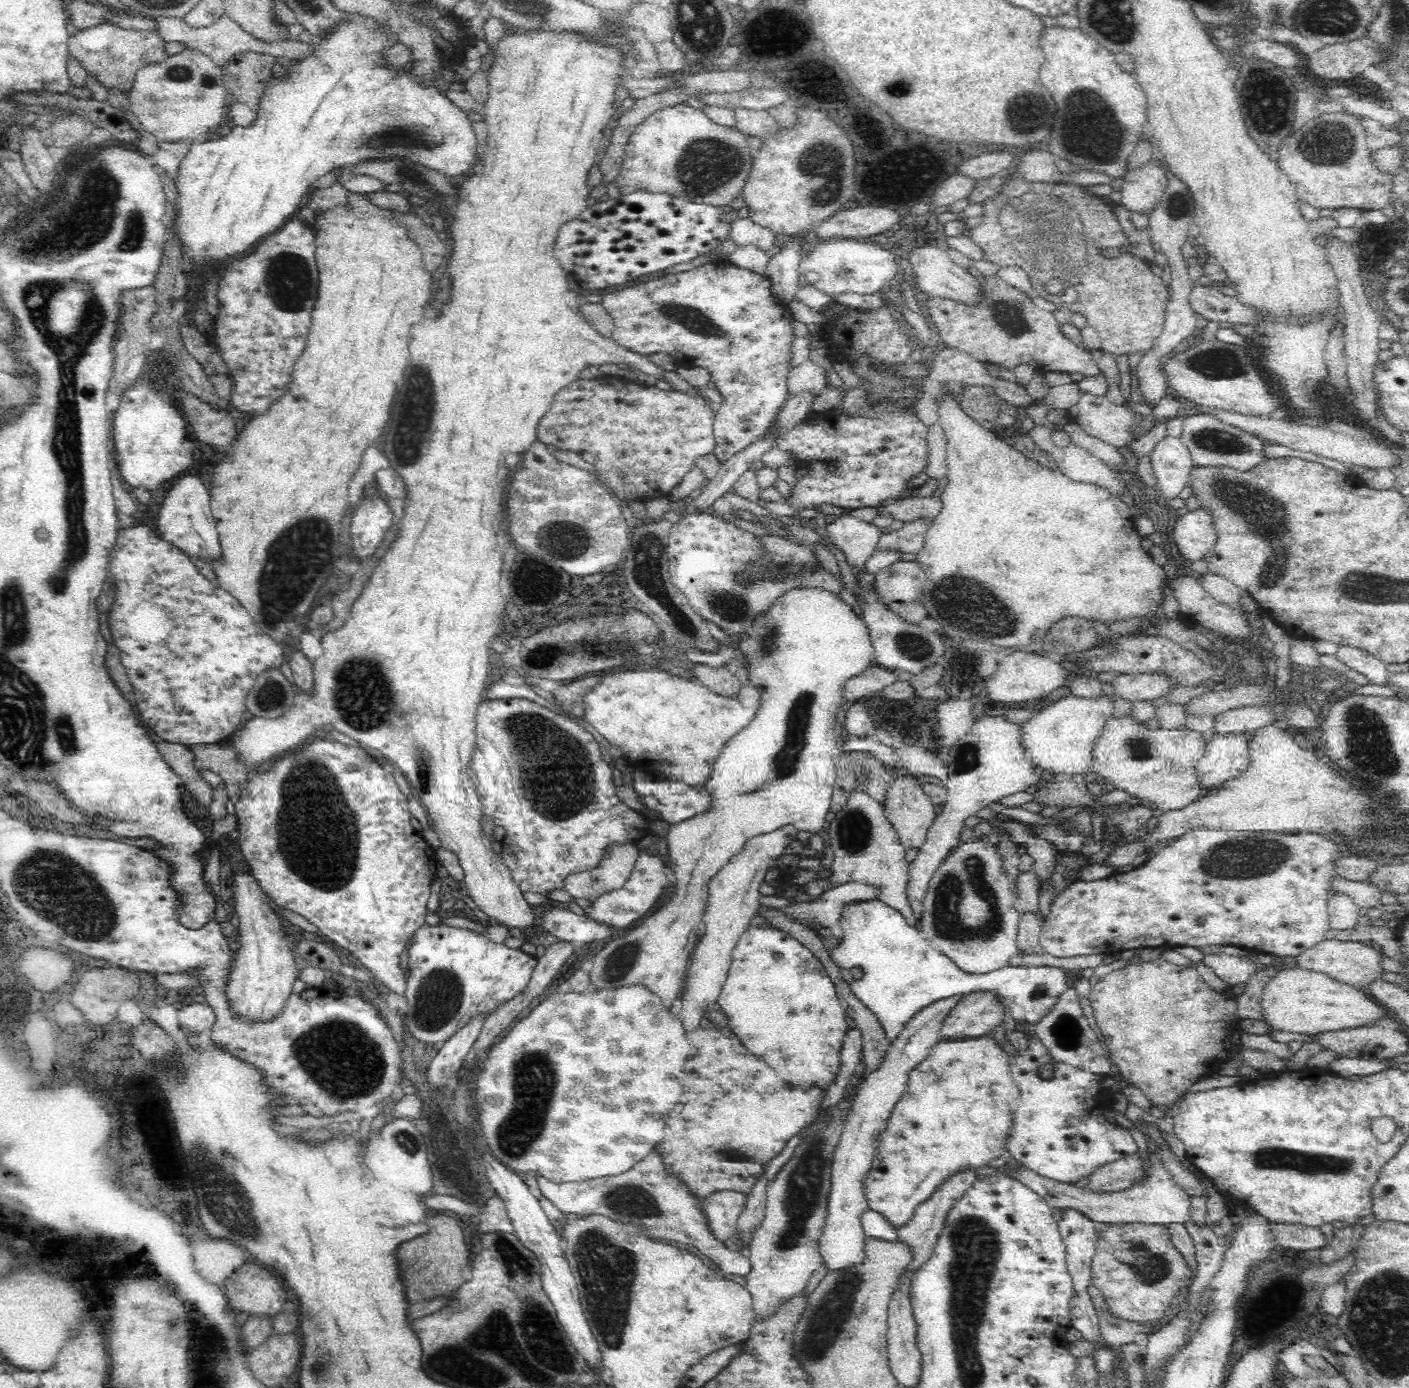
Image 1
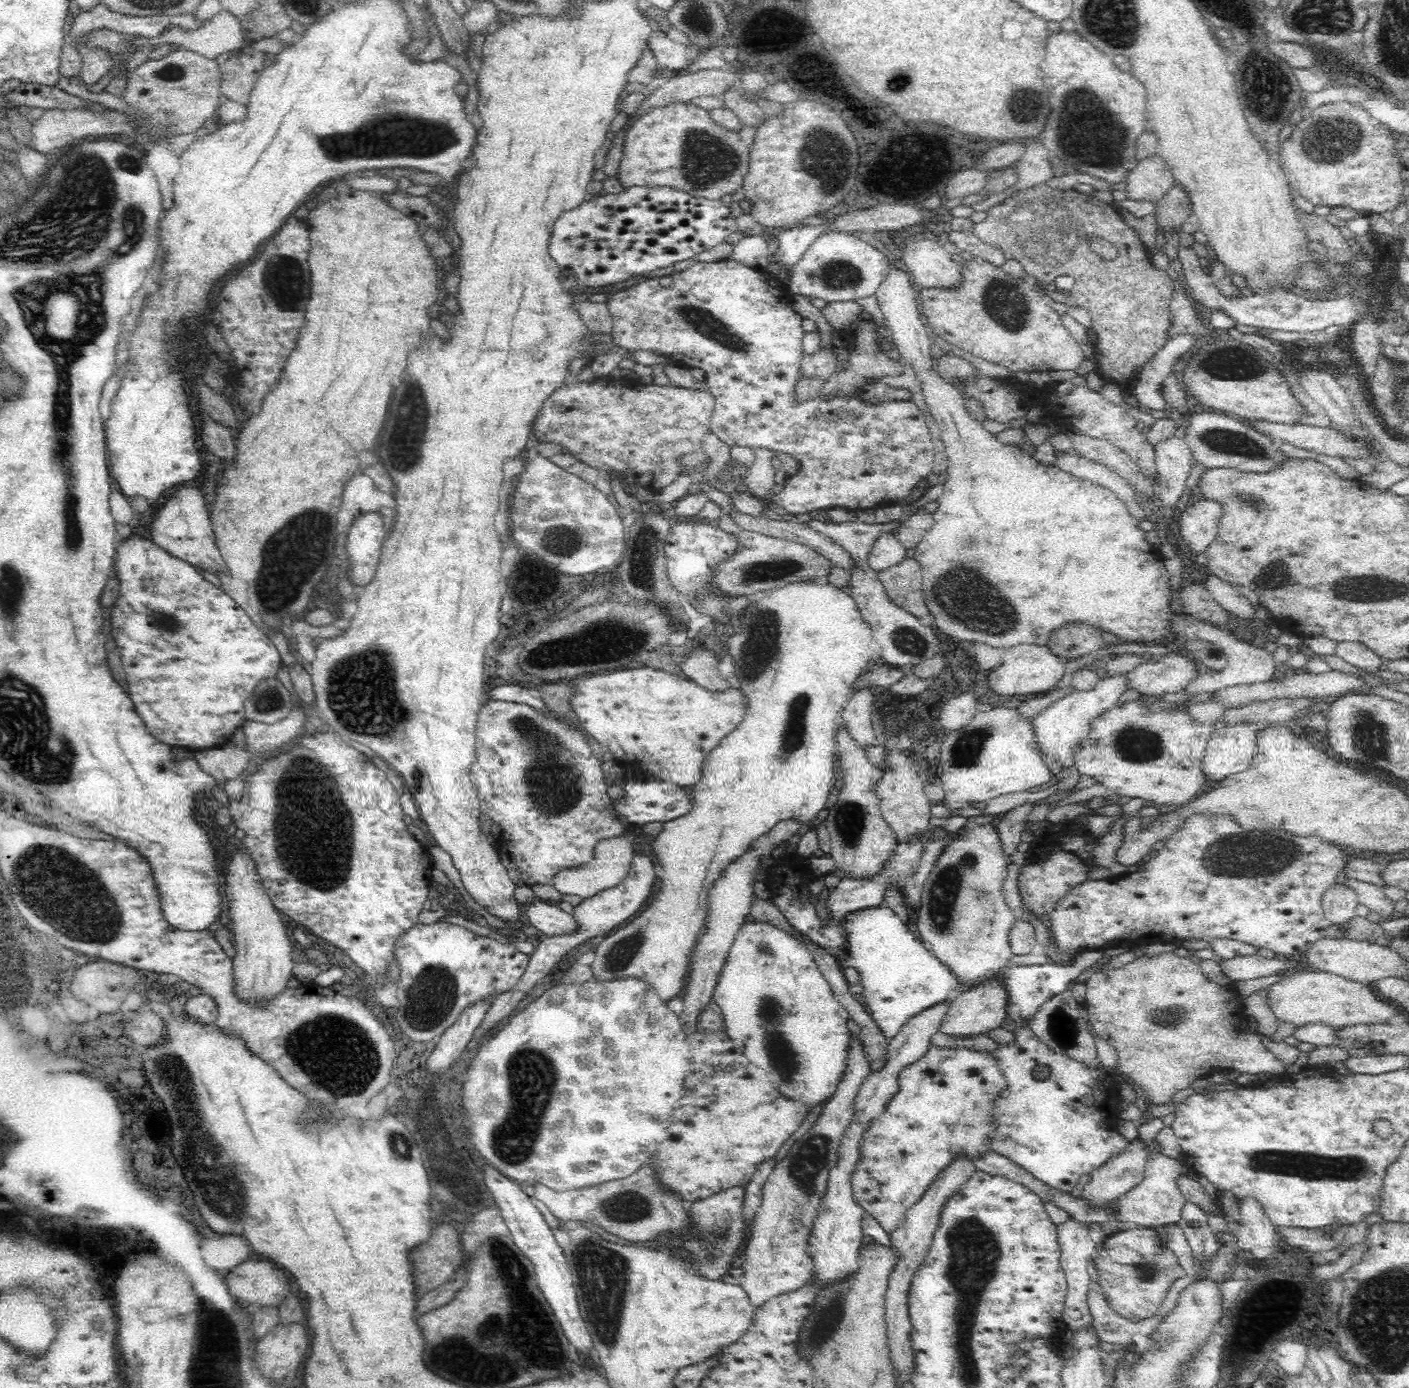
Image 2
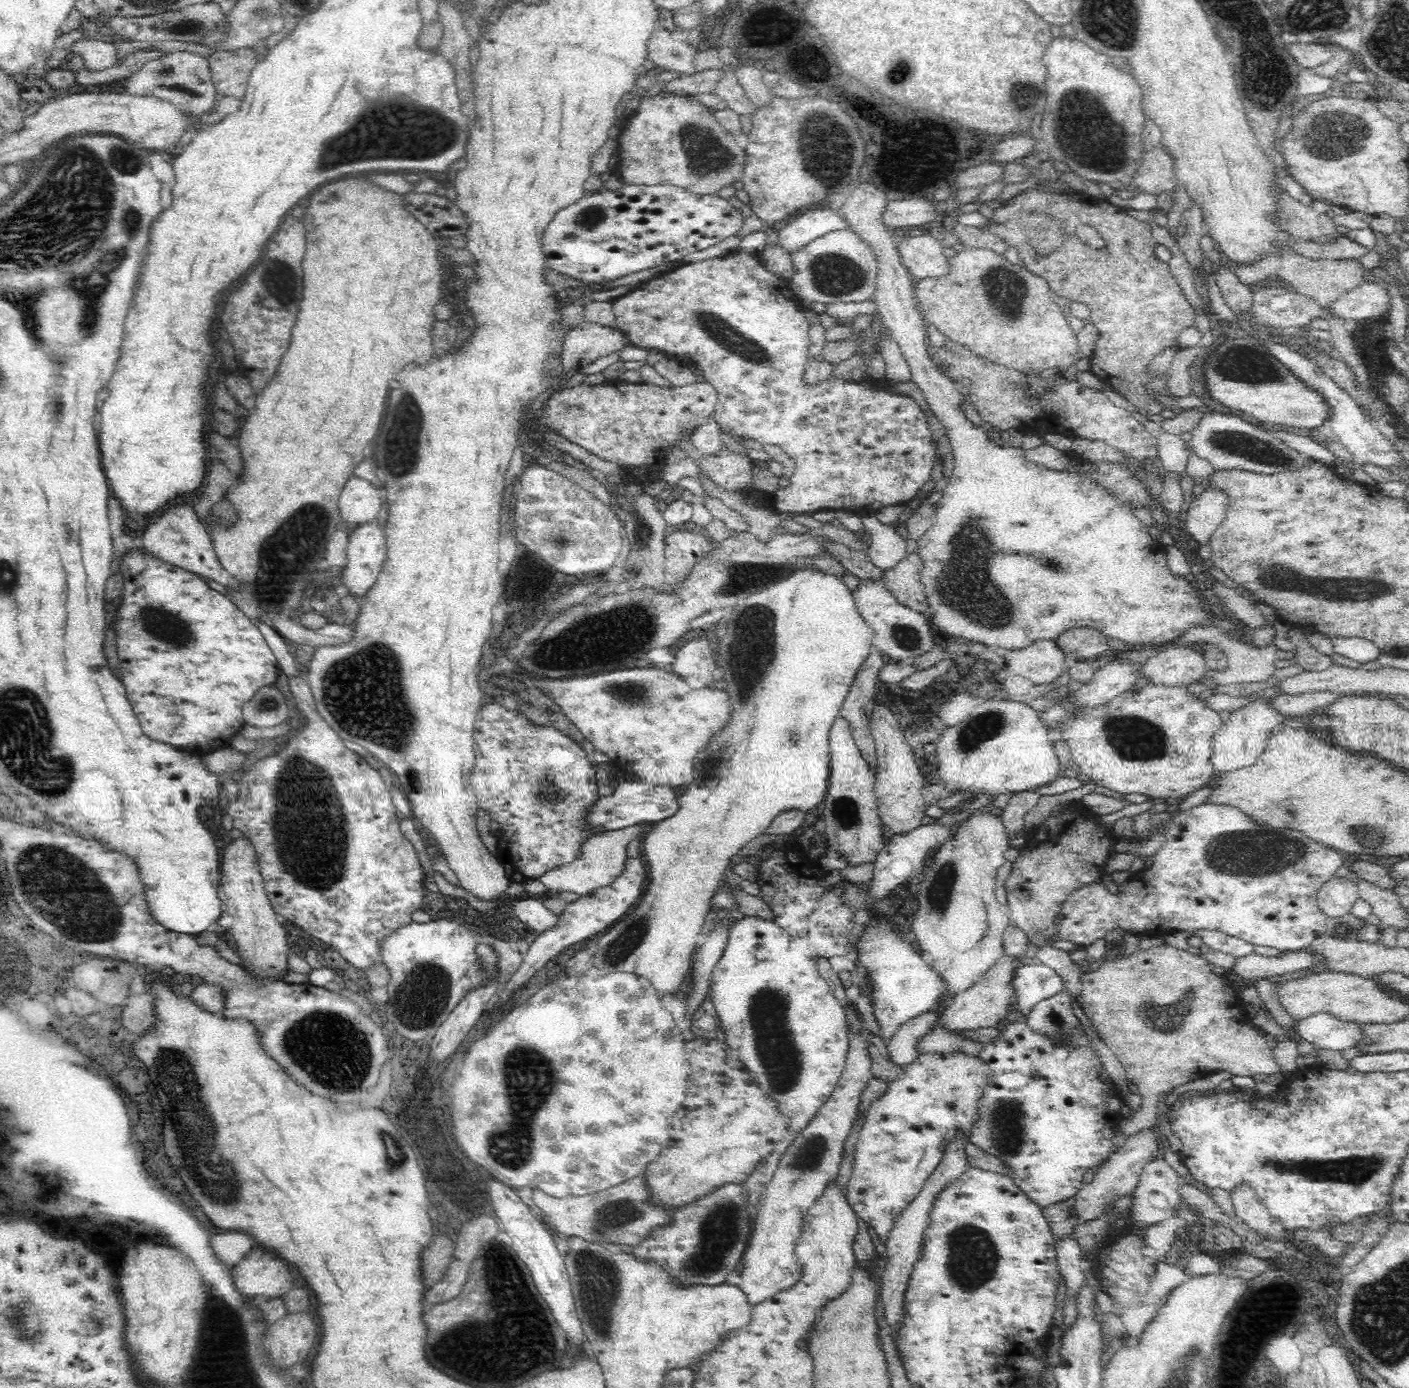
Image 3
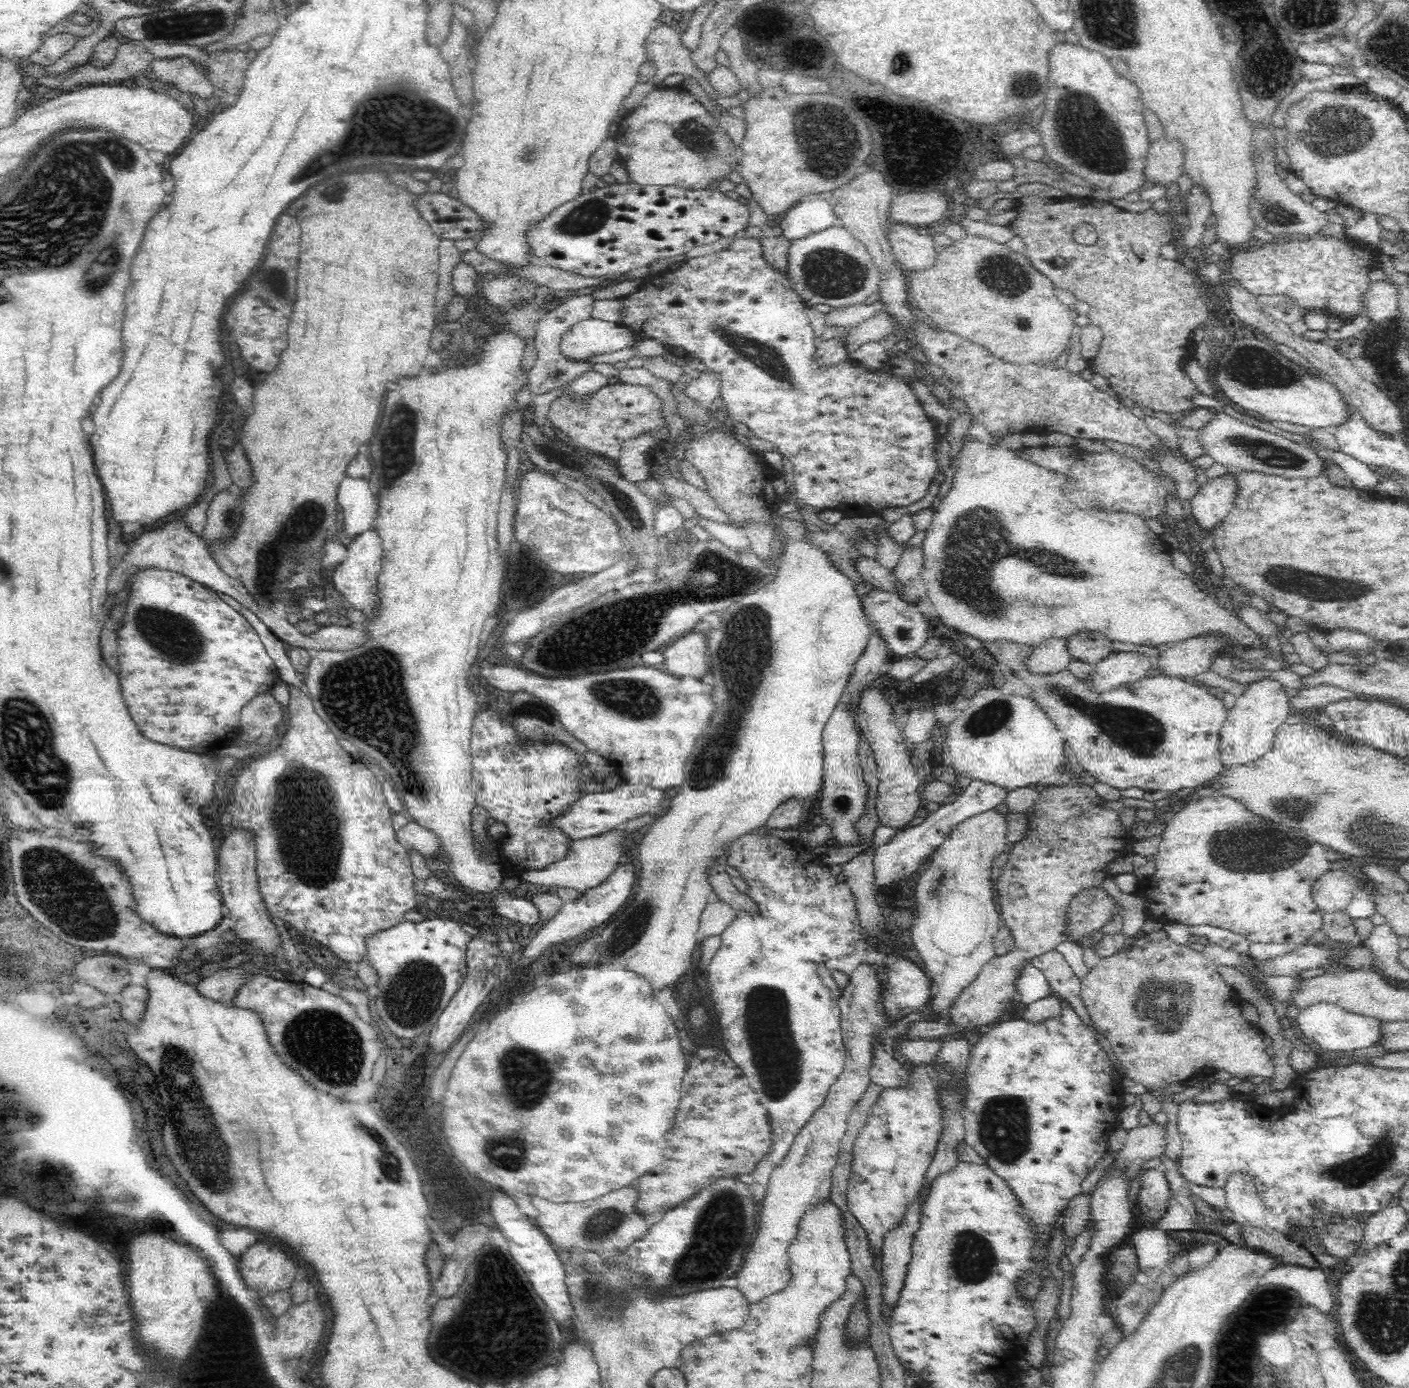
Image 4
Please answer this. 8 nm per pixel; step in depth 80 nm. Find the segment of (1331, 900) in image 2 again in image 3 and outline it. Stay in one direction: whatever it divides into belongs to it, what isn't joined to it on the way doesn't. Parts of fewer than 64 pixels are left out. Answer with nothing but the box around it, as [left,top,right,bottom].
[1316,876,1359,918]

